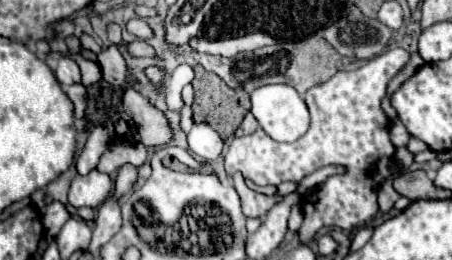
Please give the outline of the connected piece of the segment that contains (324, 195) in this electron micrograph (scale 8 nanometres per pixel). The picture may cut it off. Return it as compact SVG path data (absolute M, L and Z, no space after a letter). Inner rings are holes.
M395 47L369 59L355 71L339 71L329 81L311 87L305 93L305 103L311 109L311 125L301 139L279 143L263 129L245 137L235 137L225 155L225 171L229 175L241 171L245 179L251 179L257 185L279 185L283 181L303 179L311 173L312 163L319 167L331 163L345 165L345 175L329 177L317 191L303 199L305 219L299 233L303 241L311 241L321 229L349 231L363 227L379 211L377 191L393 173L395 147L389 139L389 119L381 111L381 99L387 95L389 79L395 77L407 61L409 53Z

